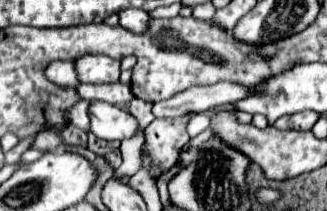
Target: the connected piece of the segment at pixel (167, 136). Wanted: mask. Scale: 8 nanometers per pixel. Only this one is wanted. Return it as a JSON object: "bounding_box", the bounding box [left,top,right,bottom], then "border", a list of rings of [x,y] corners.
{"bounding_box":[144,113,194,169],"border":[[[186,113],[180,119],[154,119],[146,127],[144,153],[154,159],[160,169],[174,167],[182,147],[188,143],[186,125],[194,113]]]}

